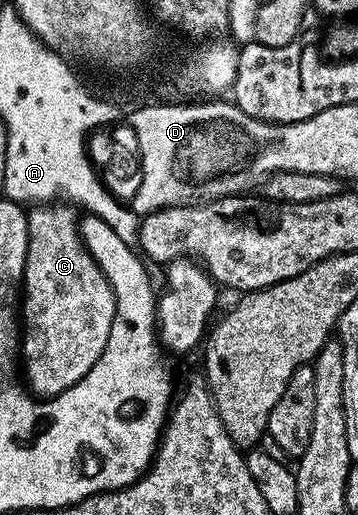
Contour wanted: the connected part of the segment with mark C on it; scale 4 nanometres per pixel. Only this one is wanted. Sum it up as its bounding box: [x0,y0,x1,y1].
[21,204,115,399]

